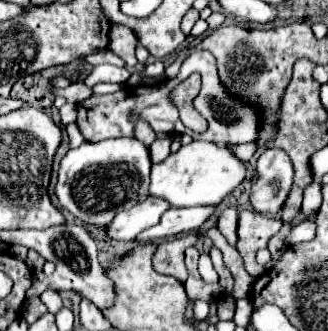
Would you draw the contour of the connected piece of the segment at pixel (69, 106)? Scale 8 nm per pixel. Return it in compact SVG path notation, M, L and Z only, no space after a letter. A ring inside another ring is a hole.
M67 102L60 108L61 125L67 126L70 123L74 123L77 118L77 105Z

